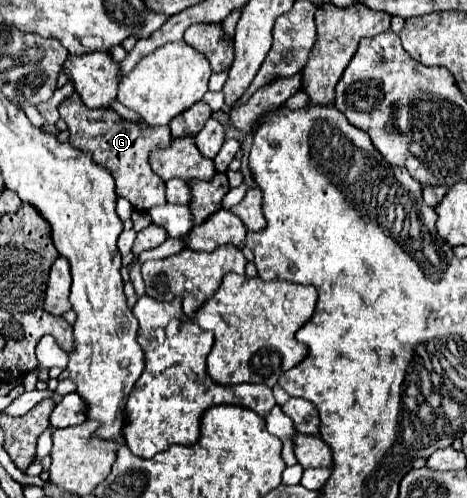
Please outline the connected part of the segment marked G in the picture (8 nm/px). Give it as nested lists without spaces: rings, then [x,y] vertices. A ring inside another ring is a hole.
[[[78,94],[68,96],[58,106],[60,118],[68,124],[70,144],[78,150],[90,152],[98,166],[104,166],[116,180],[116,194],[130,200],[130,204],[146,212],[156,204],[164,204],[164,180],[156,176],[148,164],[148,154],[154,148],[168,146],[172,134],[168,126],[150,126],[146,122],[128,122],[114,110],[90,110]]]

